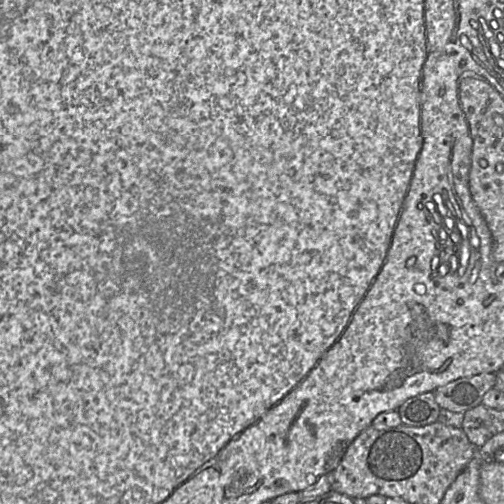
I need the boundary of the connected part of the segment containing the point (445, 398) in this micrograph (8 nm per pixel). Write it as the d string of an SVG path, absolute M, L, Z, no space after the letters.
M481 373L440 386L434 391L434 396L441 408L465 413L479 405L485 393L493 388L495 383L495 373Z

